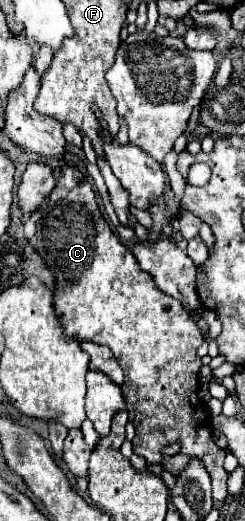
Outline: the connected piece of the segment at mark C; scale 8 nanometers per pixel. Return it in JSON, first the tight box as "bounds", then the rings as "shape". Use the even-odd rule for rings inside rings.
{"bounds":[36,166,228,500],"shape":[[[64,166],[60,170],[60,178],[56,188],[52,190],[48,204],[38,222],[36,234],[36,250],[42,254],[48,268],[54,274],[54,312],[56,318],[66,332],[66,336],[84,342],[90,340],[94,344],[106,344],[120,368],[124,370],[122,392],[126,402],[134,406],[134,426],[136,436],[132,440],[134,452],[146,458],[148,464],[162,464],[170,474],[178,476],[182,468],[188,466],[190,458],[202,460],[204,468],[212,478],[212,494],[216,500],[226,500],[226,480],[228,472],[222,468],[226,452],[216,446],[212,440],[212,428],[208,422],[208,412],[204,402],[198,398],[198,372],[202,360],[196,354],[196,348],[202,344],[202,334],[196,328],[192,314],[174,298],[162,294],[154,288],[150,274],[146,274],[136,262],[134,254],[120,242],[118,236],[112,234],[110,226],[102,218],[96,194],[92,184],[84,178],[84,174],[74,166]],[[170,444],[180,444],[180,452],[176,456],[164,456],[164,448]]]}

